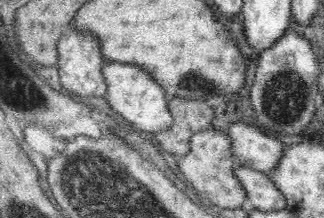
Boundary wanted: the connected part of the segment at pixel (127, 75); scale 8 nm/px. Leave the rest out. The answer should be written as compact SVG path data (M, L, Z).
M108 61L101 70L104 75L105 88L108 88L108 99L116 113L124 115L132 123L136 131L148 136L166 131L174 125L174 116L168 108L166 91L156 83L152 75L136 64L121 64L118 61Z

